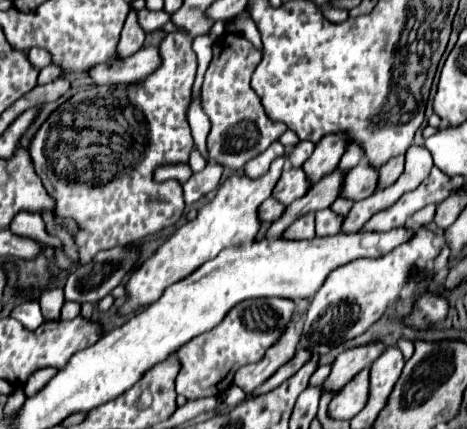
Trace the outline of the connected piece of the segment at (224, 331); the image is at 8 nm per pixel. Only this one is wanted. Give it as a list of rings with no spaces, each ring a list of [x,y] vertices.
[[[258,298],[234,306],[224,322],[192,338],[188,344],[184,344],[184,348],[178,350],[182,368],[176,378],[176,392],[188,400],[224,394],[232,386],[236,370],[246,364],[260,362],[266,350],[280,340],[294,316],[294,308],[296,304],[286,298]]]

